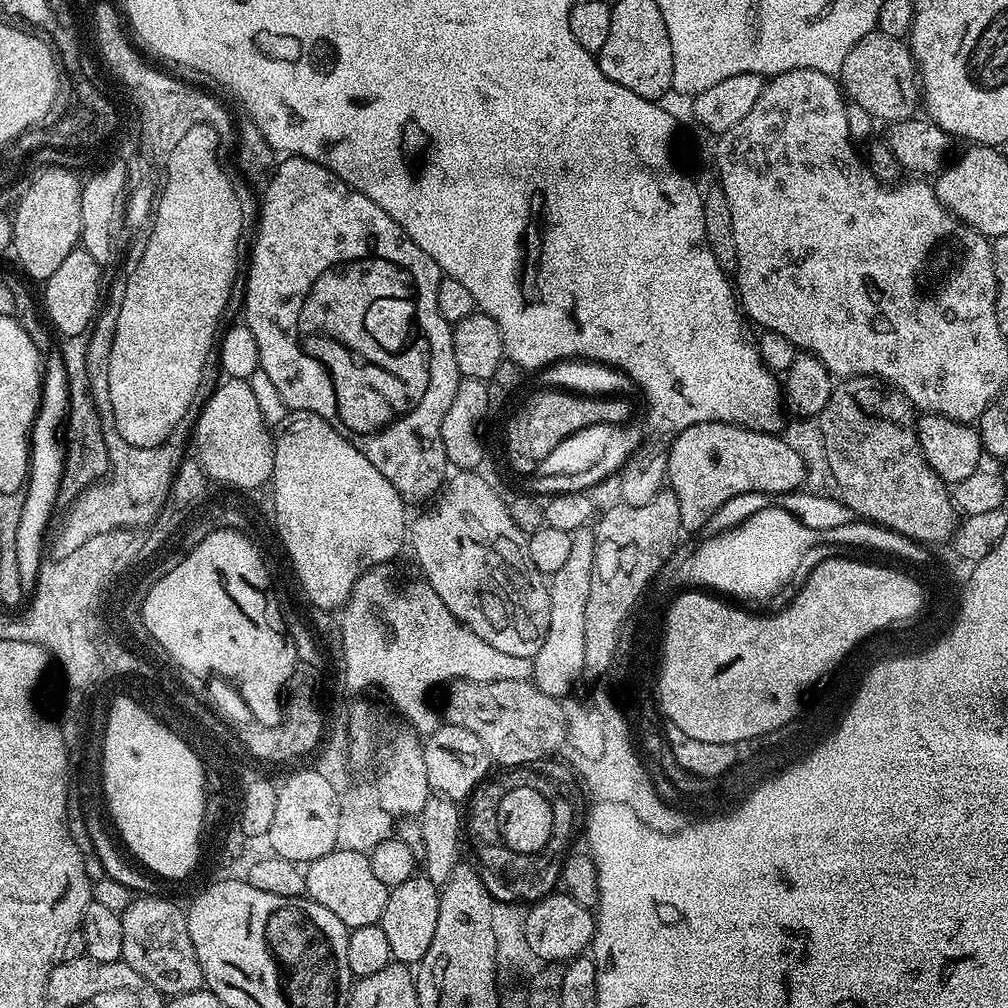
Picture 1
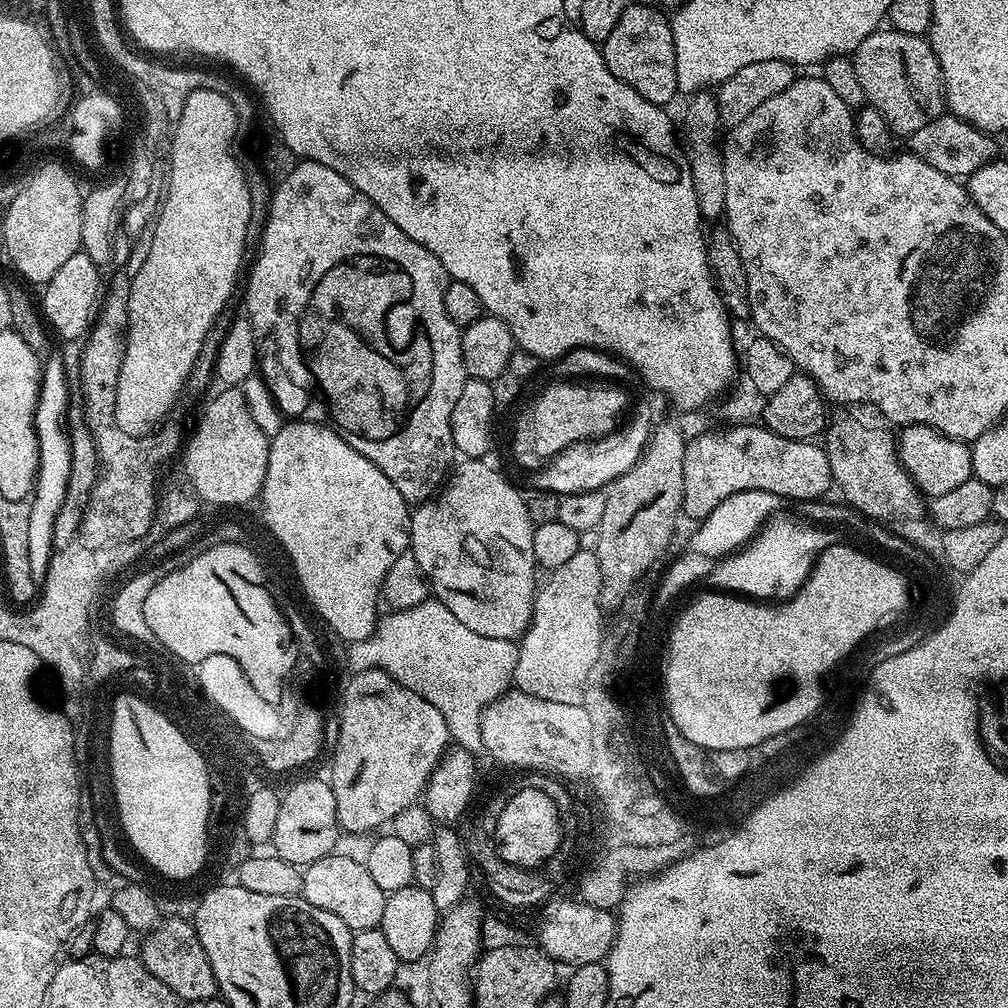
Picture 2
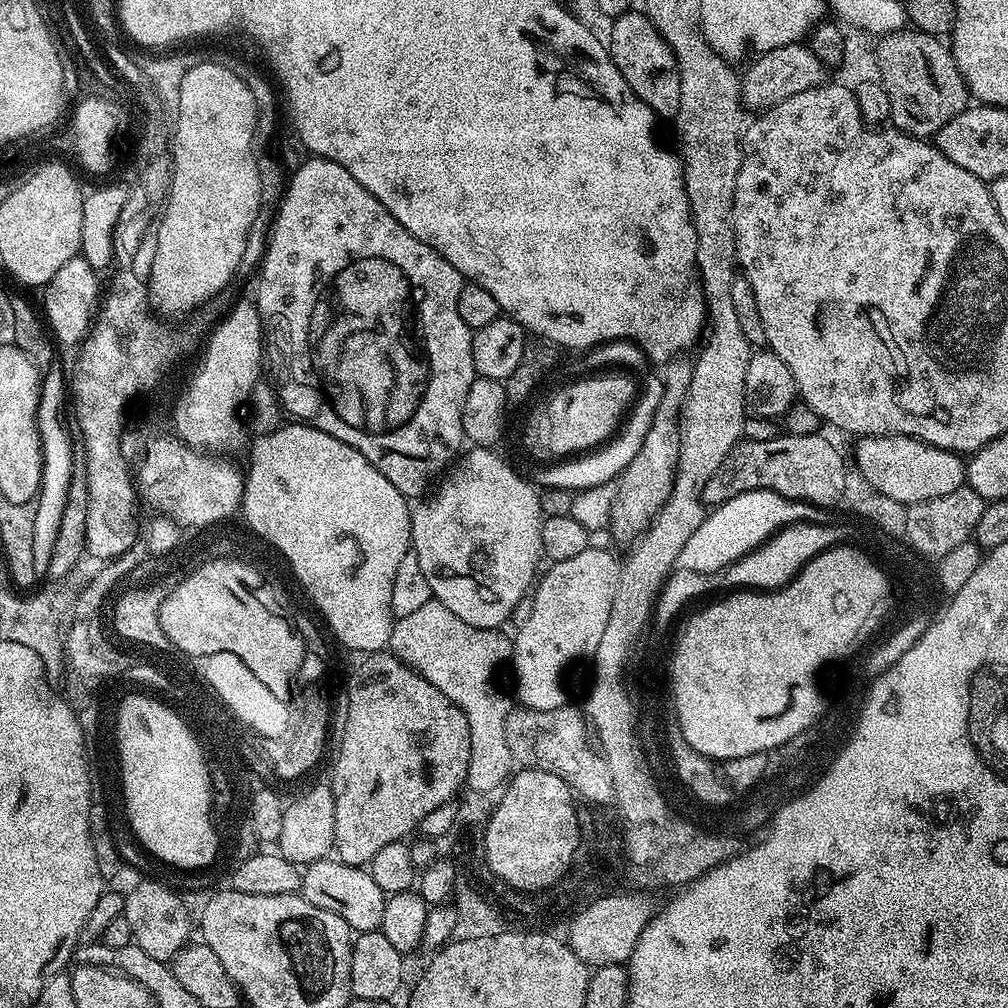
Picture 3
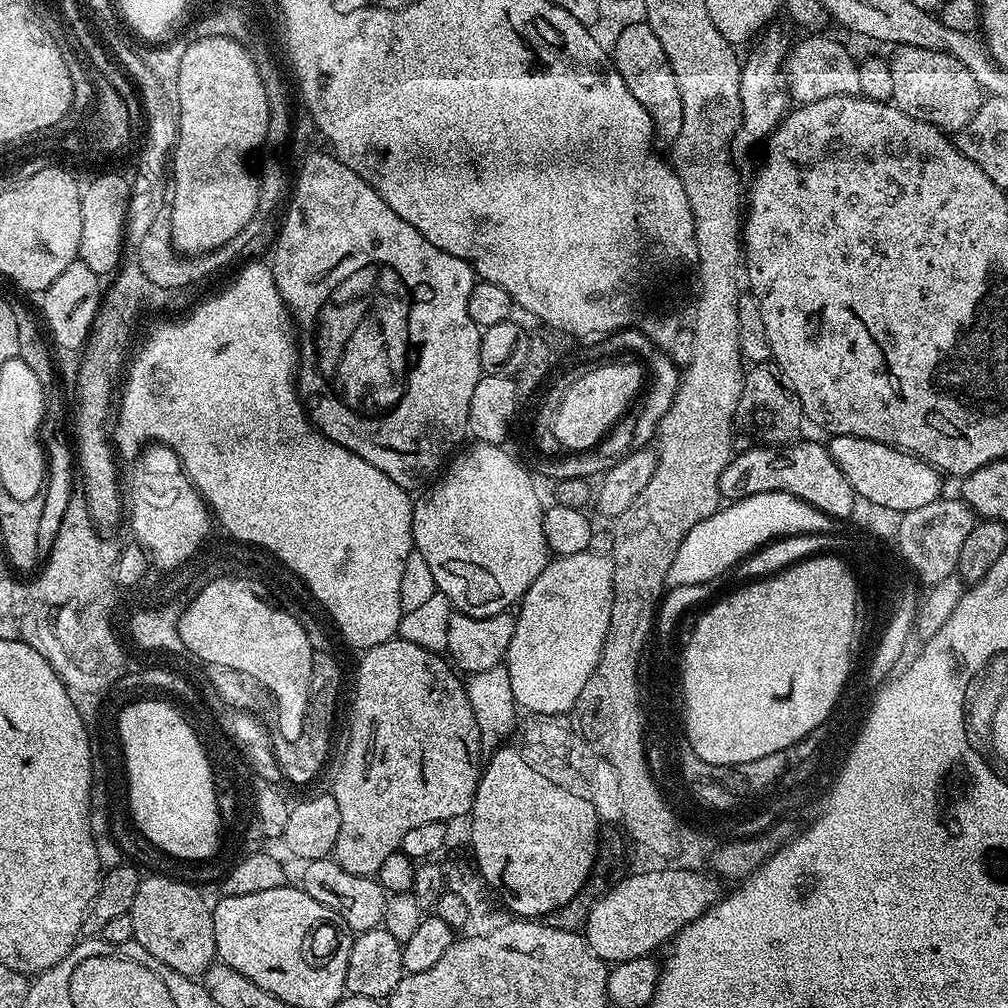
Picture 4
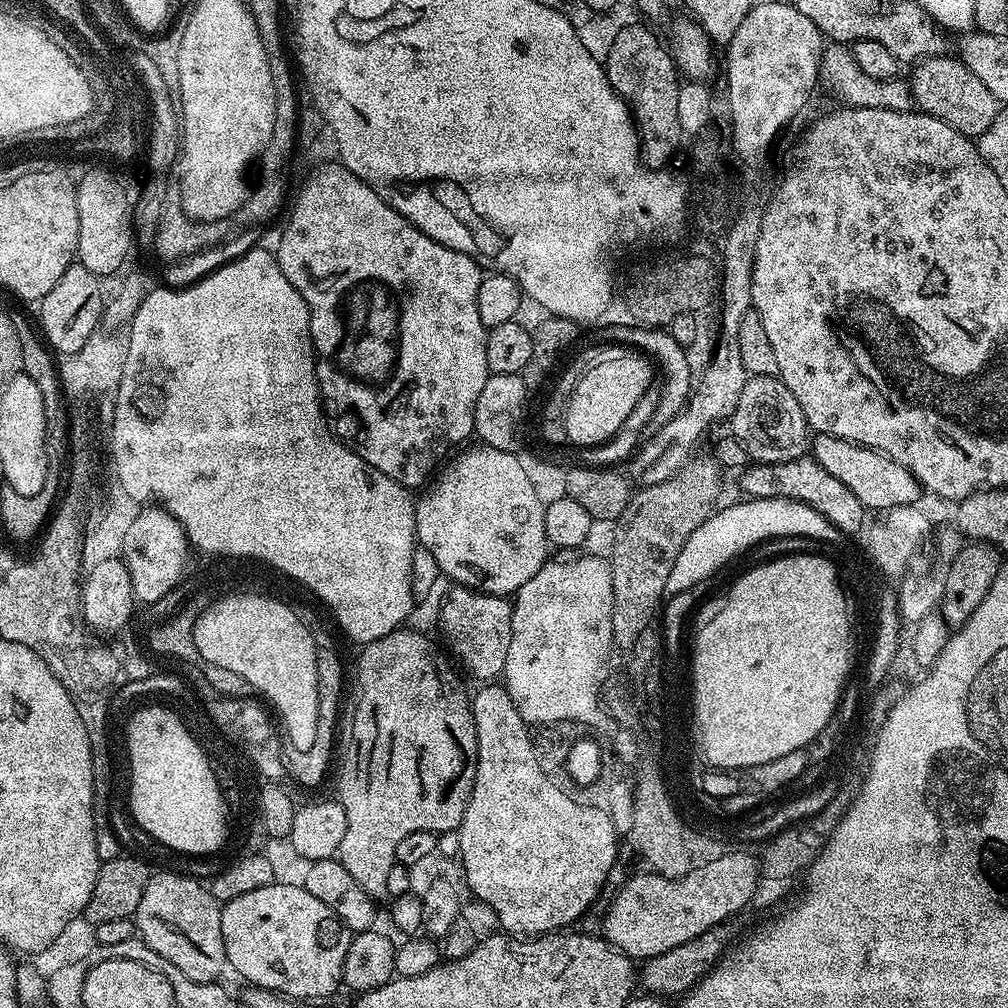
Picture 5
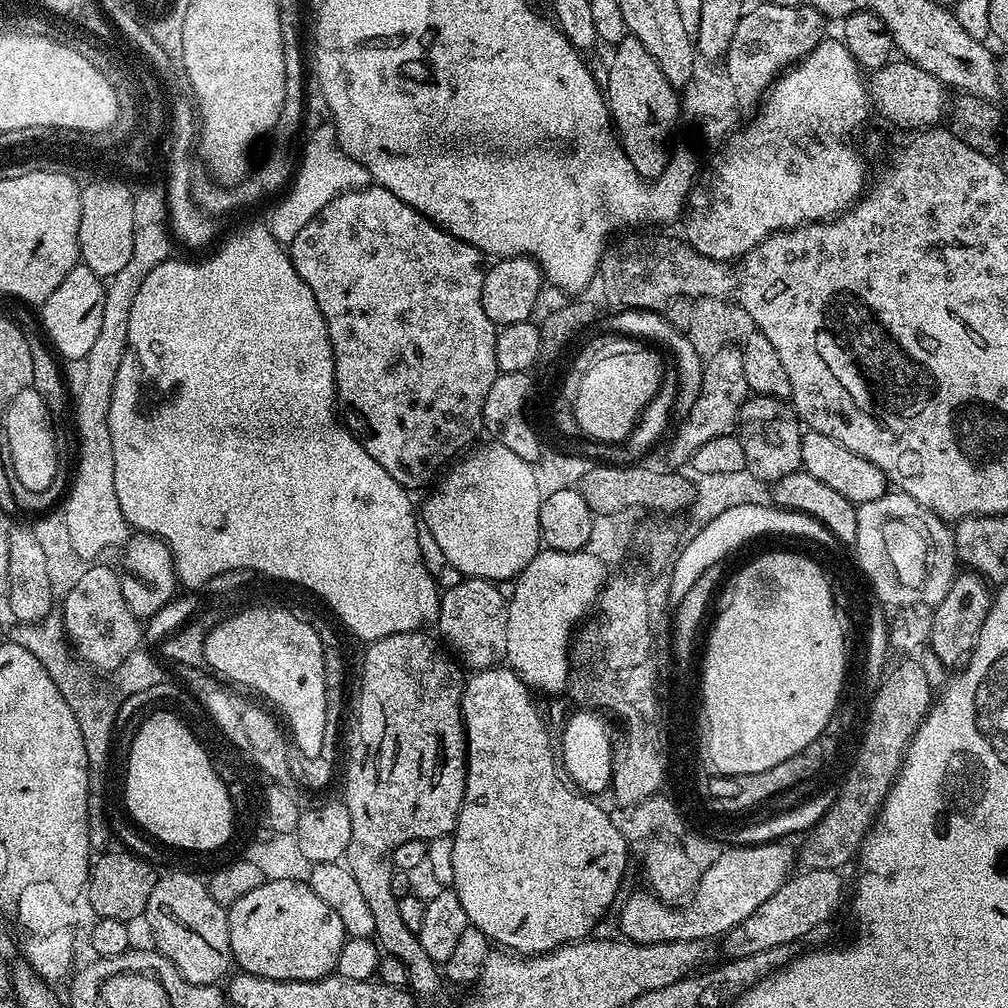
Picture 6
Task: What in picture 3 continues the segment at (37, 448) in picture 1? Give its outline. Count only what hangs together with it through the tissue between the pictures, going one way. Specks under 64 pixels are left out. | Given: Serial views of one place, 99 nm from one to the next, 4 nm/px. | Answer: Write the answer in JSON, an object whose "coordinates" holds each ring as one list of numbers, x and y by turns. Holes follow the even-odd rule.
{"coordinates":[[51,368,43,373,40,387,37,424,39,426,40,448,43,450,44,472,40,483,38,513,34,522,33,561,34,570,39,576,47,575,57,541,58,525,62,520,66,493,69,490,70,470,73,469,72,436,62,422,64,396,67,397,66,374]]}

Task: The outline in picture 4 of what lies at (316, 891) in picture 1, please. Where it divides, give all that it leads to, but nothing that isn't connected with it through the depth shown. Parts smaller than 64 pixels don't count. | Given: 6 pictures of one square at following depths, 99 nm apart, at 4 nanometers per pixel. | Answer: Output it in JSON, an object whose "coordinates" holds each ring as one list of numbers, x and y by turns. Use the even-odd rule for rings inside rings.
{"coordinates":[[335,858,308,861,302,887,306,894,310,894,310,898,314,898,314,902,322,902,322,906,334,910,334,914,338,914,338,918,353,934,381,927,384,923,389,893,384,891,379,879,350,874,350,870,342,870]]}

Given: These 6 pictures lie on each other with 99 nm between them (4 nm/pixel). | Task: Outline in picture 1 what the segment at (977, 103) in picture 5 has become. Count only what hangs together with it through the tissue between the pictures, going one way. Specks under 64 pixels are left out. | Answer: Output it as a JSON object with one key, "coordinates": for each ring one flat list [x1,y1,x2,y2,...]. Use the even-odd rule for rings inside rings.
{"coordinates":[[878,30,866,34,866,38,859,40,854,50,846,54,846,62,842,62,842,70,838,74,838,83,851,103,853,100,862,111,869,112,876,120,911,120,915,113,912,111,918,108,918,73,914,67,912,49,904,40,890,38]]}

